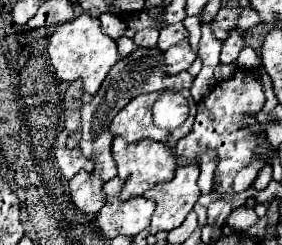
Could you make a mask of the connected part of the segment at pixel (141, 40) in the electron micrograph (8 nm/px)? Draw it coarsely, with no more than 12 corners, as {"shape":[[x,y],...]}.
{"shape":[[159,29],[135,33],[135,45],[155,45]]}

